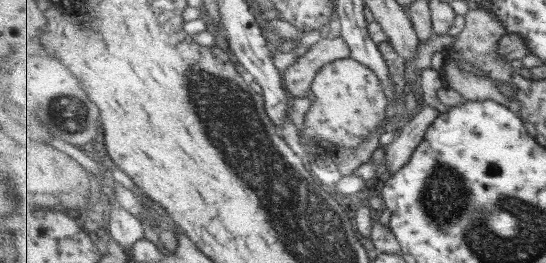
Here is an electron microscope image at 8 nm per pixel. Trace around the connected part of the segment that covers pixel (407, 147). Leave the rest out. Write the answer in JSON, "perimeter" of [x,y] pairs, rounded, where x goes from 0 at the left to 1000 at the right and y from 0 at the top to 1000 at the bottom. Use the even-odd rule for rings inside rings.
{"perimeter":[[[777,399],[766,433],[740,471],[734,510],[707,559],[705,620],[714,665],[751,620],[755,586],[775,540],[784,490],[799,460],[806,422],[799,407]]]}

